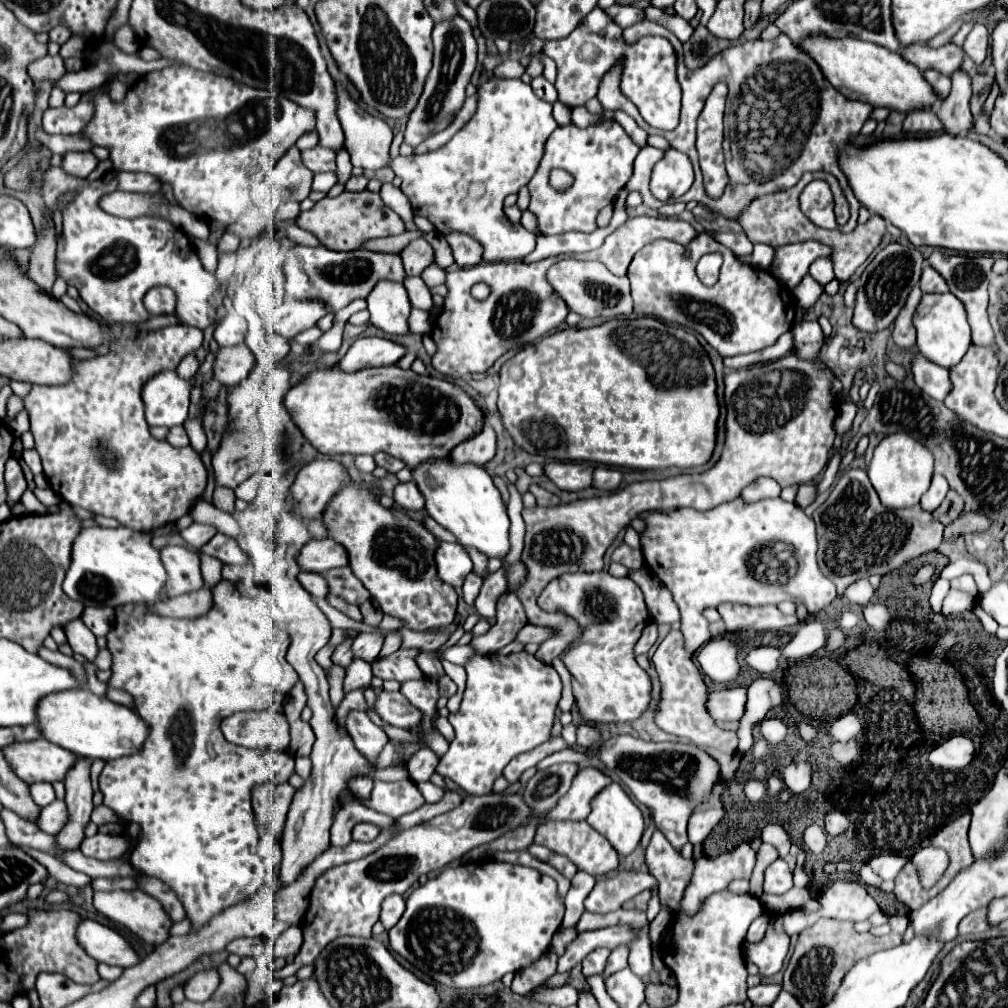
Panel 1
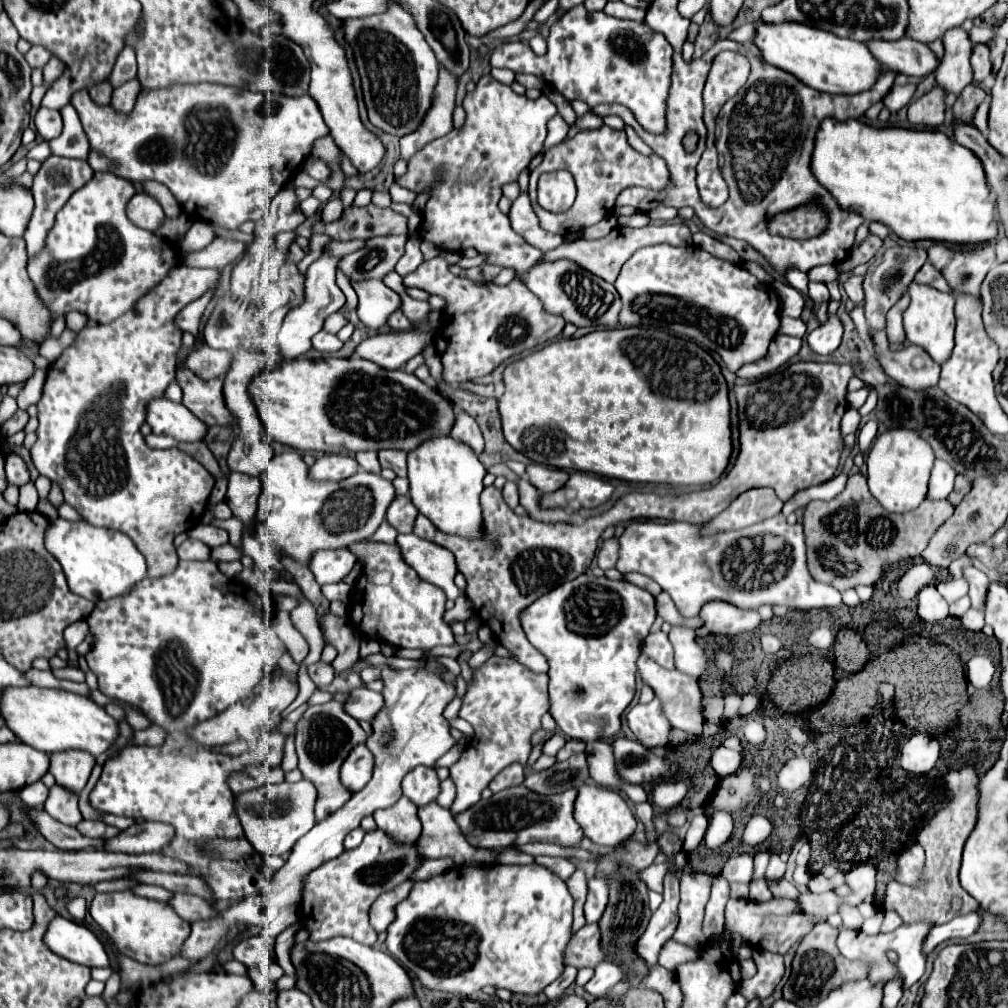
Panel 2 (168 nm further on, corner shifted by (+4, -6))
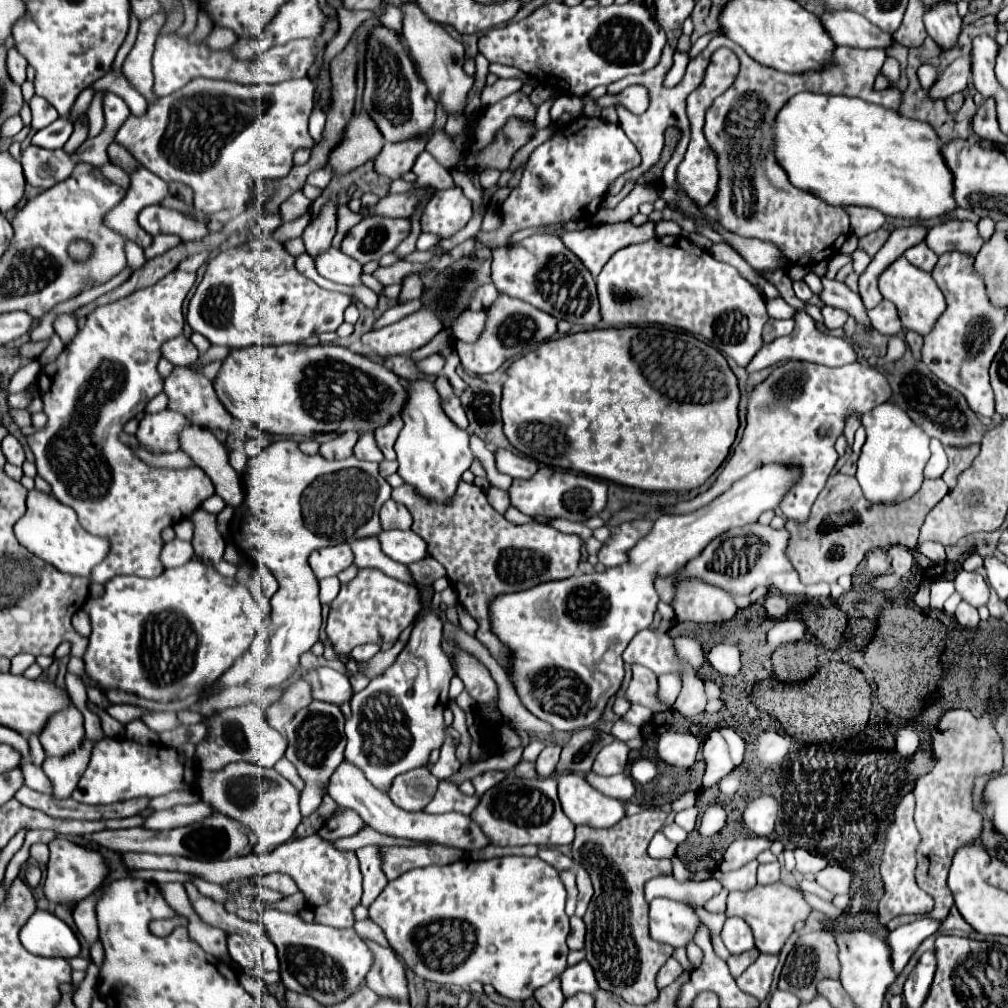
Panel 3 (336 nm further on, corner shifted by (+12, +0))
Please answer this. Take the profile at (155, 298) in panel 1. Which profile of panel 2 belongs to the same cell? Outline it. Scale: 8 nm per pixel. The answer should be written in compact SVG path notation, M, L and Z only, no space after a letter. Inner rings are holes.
M178 266L162 284L142 296L130 312L110 324L82 328L76 342L50 366L42 398L36 404L40 422L36 430L38 440L30 450L36 470L62 488L66 504L76 508L86 522L128 534L144 554L150 578L164 576L176 568L178 556L172 540L176 534L188 532L200 522L206 500L214 488L212 474L190 454L178 448L148 448L140 426L146 420L148 400L164 394L166 386L176 376L182 332L174 326L174 316L186 304L202 296L216 278L218 270L214 268Z

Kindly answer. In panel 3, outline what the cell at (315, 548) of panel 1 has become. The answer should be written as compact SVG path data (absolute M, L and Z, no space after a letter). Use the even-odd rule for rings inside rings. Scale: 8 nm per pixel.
M338 544L332 548L318 548L310 554L310 568L314 570L318 580L340 574L352 562L354 562L354 554L348 544Z

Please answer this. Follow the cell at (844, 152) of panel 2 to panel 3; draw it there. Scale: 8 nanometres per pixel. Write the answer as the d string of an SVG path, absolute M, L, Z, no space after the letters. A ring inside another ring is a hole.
M800 92L782 106L772 126L774 158L788 174L788 180L832 206L868 206L886 216L930 220L956 208L952 198L952 172L944 166L940 154L942 142L930 124L910 120L894 110L868 104L852 96L832 96L816 92Z

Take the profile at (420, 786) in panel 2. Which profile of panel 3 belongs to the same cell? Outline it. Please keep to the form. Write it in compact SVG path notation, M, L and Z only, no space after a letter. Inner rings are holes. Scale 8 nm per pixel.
M422 766L400 774L392 782L388 796L398 808L408 812L418 812L432 800L436 788L438 788L438 778L426 766Z

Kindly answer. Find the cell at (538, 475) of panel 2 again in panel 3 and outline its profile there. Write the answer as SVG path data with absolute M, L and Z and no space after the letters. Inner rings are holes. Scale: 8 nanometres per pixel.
M498 448L494 458L496 458L496 468L512 478L532 478L532 474L536 474L538 470L538 464L532 458L516 456L506 448Z

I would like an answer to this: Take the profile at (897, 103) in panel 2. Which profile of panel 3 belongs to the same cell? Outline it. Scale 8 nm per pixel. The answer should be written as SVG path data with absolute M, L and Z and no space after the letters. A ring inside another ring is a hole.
M924 64L924 66L920 66L920 84L928 90L930 86L934 86L938 74L940 74L940 70L938 70L936 66L932 66L932 64Z

